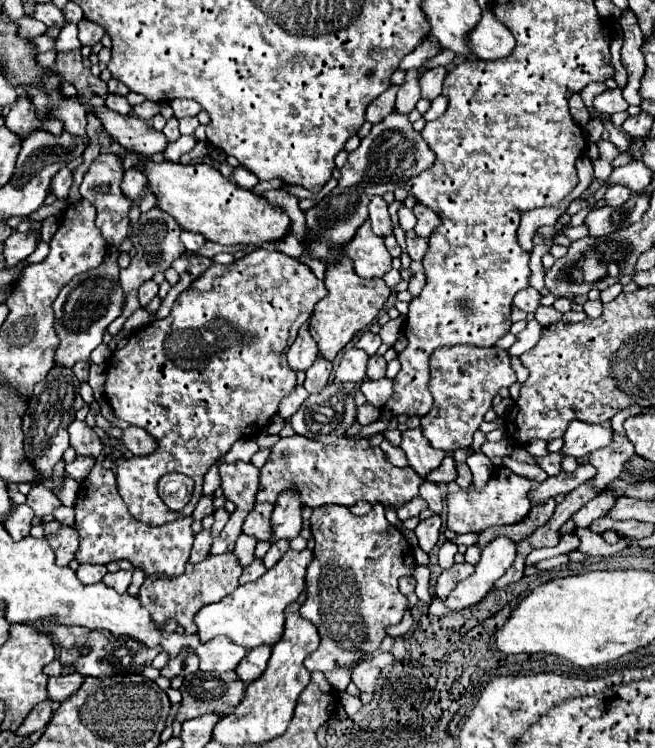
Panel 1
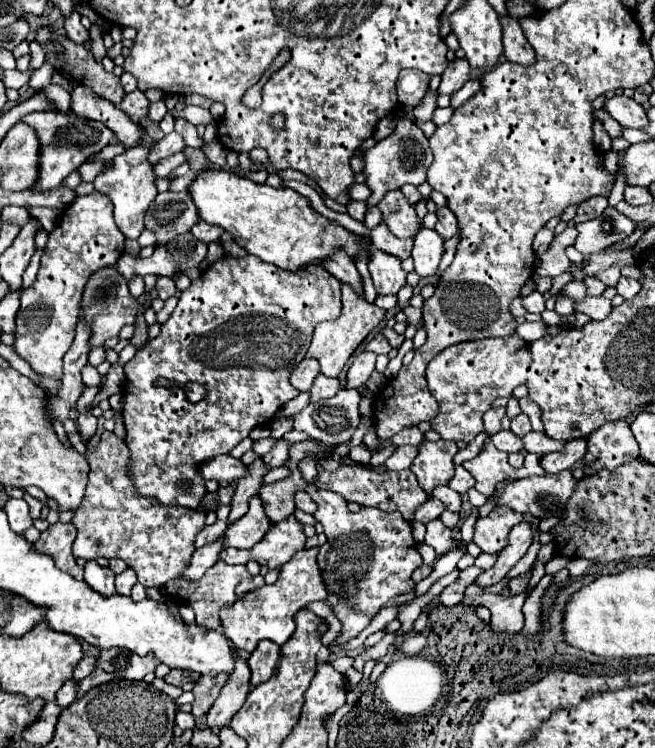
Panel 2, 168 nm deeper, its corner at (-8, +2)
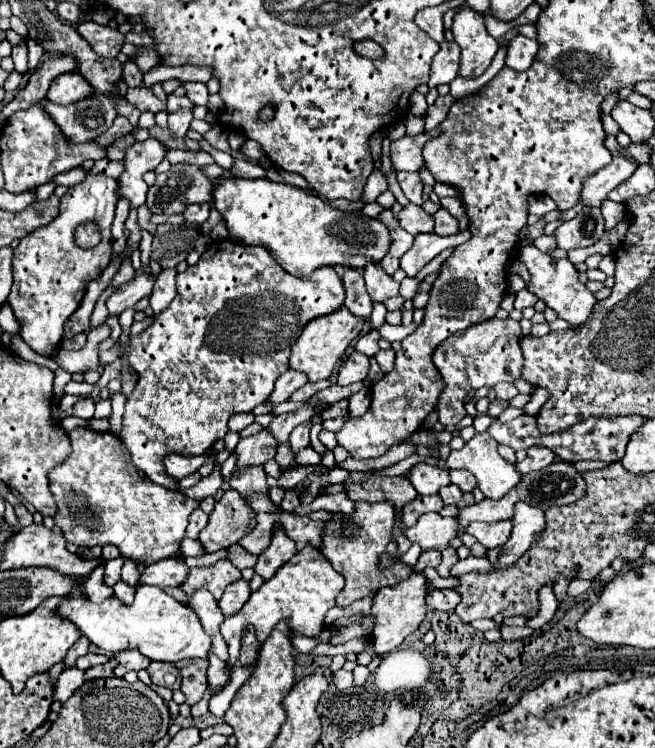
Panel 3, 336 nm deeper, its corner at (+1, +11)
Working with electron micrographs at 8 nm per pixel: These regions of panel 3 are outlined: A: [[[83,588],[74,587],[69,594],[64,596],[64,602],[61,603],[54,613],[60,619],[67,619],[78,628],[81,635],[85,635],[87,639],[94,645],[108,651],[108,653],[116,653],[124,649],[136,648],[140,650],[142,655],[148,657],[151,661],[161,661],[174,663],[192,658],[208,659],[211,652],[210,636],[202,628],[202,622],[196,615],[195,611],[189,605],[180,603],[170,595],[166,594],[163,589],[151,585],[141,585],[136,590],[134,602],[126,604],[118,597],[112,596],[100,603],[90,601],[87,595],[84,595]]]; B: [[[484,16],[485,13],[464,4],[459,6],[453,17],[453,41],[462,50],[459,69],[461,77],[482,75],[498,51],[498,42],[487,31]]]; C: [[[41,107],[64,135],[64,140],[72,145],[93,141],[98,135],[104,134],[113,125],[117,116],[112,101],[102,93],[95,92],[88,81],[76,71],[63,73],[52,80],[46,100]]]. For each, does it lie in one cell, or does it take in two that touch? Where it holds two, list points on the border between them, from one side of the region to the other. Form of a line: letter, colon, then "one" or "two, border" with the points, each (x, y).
A: one
B: one
C: two, border (94, 91), (90, 96), (67, 105), (56, 104), (46, 100)

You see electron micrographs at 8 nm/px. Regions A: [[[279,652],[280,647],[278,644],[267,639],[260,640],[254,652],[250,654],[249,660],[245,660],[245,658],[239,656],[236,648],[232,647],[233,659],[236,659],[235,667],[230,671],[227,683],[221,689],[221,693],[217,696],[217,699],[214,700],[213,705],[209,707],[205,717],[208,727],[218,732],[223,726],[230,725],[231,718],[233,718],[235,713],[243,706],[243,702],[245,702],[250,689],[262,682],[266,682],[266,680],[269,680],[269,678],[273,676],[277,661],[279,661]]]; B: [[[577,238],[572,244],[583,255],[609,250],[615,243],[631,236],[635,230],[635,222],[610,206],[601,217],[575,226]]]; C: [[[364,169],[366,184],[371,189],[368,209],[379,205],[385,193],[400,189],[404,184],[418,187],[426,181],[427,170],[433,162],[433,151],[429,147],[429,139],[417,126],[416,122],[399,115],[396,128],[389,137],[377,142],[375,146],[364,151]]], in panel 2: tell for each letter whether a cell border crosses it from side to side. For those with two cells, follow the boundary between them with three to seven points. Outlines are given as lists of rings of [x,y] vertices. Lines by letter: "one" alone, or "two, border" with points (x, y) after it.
A: two, border (247, 660), (250, 672), (249, 685), (251, 687)
B: one
C: one

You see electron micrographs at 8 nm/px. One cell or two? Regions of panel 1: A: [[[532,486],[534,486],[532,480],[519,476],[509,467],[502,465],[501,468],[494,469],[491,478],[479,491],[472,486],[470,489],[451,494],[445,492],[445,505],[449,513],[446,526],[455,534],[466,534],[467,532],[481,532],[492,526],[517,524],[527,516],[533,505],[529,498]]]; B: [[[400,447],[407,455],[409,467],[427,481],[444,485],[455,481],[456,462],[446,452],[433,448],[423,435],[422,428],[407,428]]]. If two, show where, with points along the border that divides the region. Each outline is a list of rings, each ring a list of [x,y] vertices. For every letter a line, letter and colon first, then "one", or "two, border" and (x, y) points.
A: one
B: two, border (445, 454), (440, 464), (426, 478)

